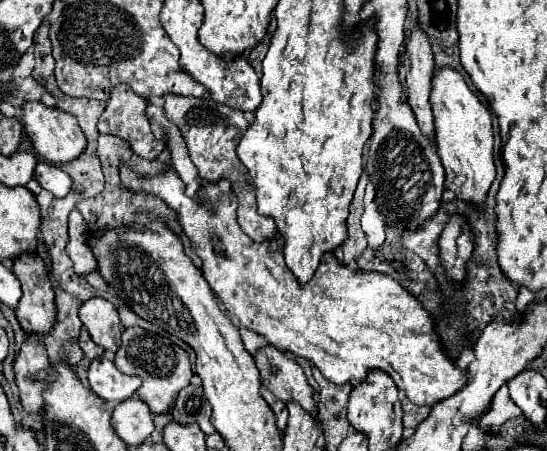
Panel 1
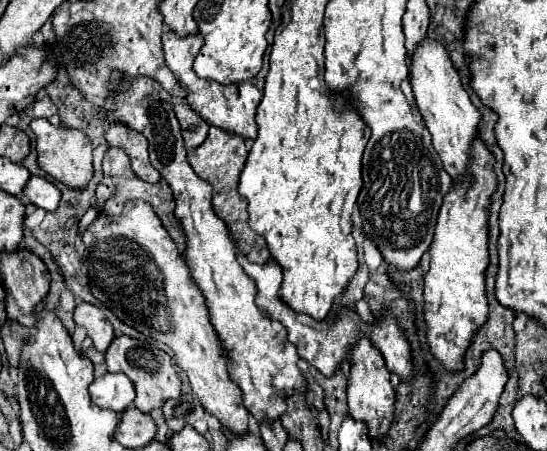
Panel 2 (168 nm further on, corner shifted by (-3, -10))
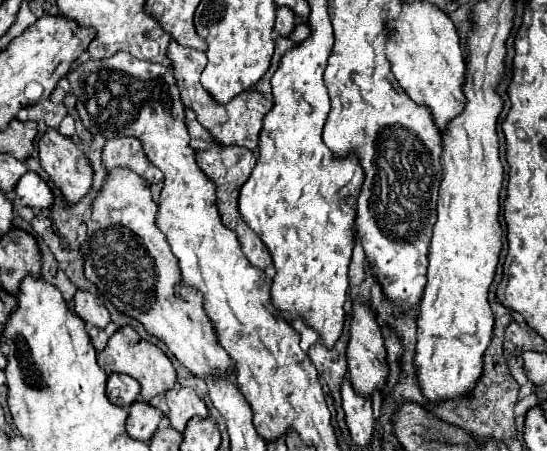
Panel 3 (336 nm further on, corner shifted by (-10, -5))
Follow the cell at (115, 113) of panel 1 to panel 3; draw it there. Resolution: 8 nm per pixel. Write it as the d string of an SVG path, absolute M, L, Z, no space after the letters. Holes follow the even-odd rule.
M134 137L108 139L106 145L104 145L102 161L104 161L108 173L122 167L122 169L130 169L130 171L138 173L150 185L158 185L158 183L164 181L162 171L156 169L154 165L150 165L150 161L144 153L142 141L138 141Z

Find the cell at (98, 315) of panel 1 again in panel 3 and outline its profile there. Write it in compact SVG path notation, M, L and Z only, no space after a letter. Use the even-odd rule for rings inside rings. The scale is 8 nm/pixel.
M76 291L74 311L78 313L78 317L84 323L90 323L98 329L106 329L106 325L112 321L108 309L104 307L104 303L96 295L92 295L90 291Z

